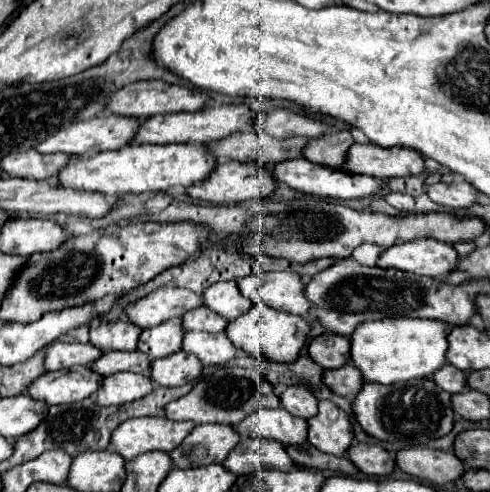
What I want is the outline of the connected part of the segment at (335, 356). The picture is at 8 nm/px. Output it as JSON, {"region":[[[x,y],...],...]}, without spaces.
{"region":[[[324,332],[310,342],[308,352],[322,368],[334,370],[350,362],[350,338],[334,332]]]}

